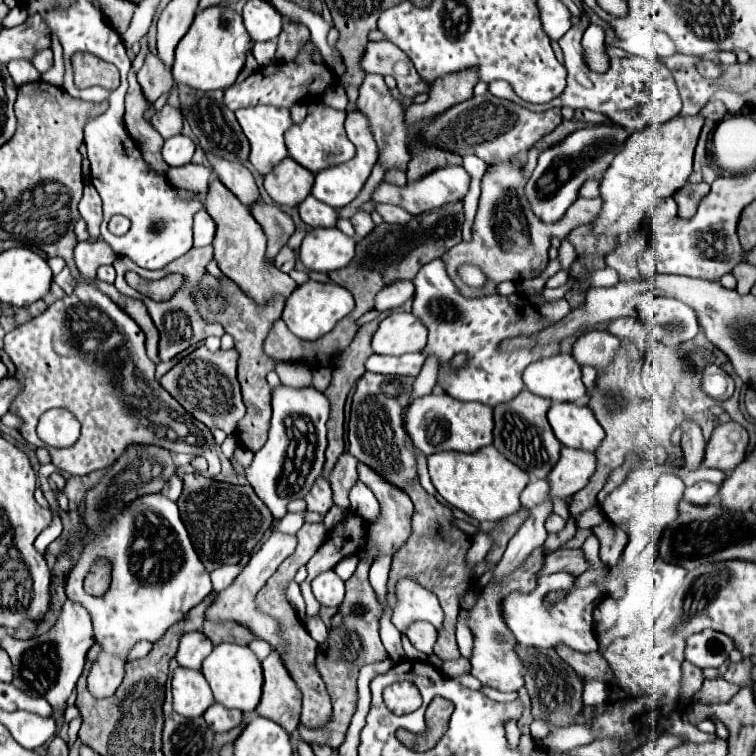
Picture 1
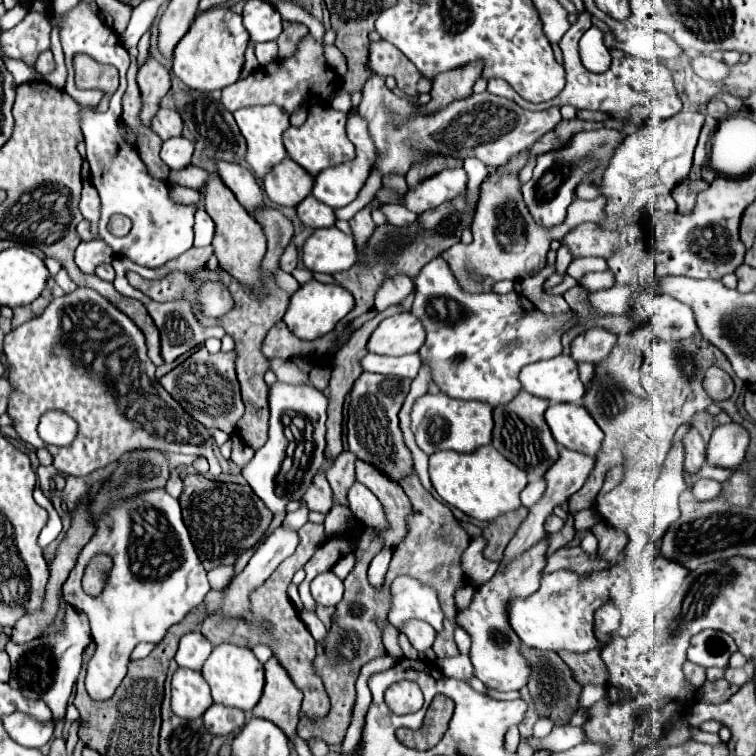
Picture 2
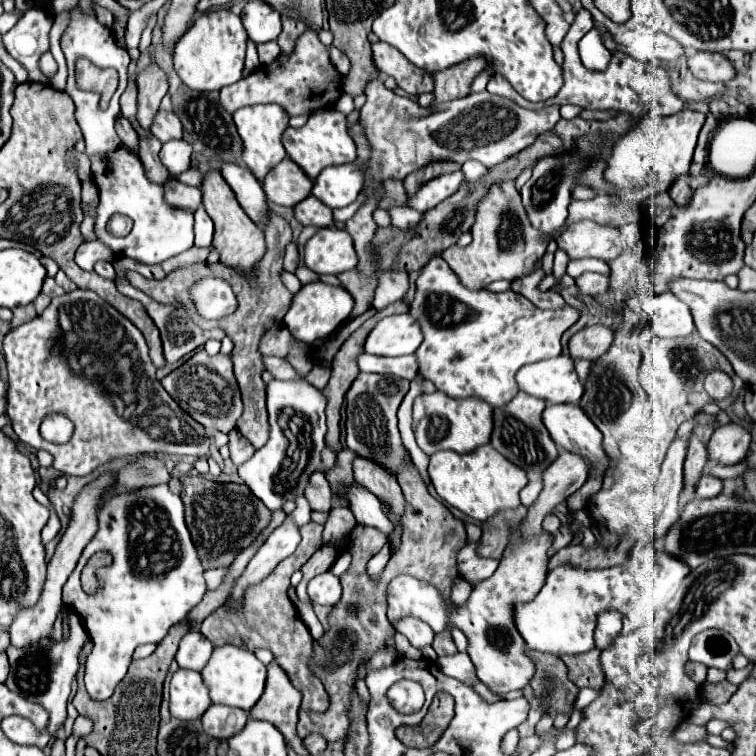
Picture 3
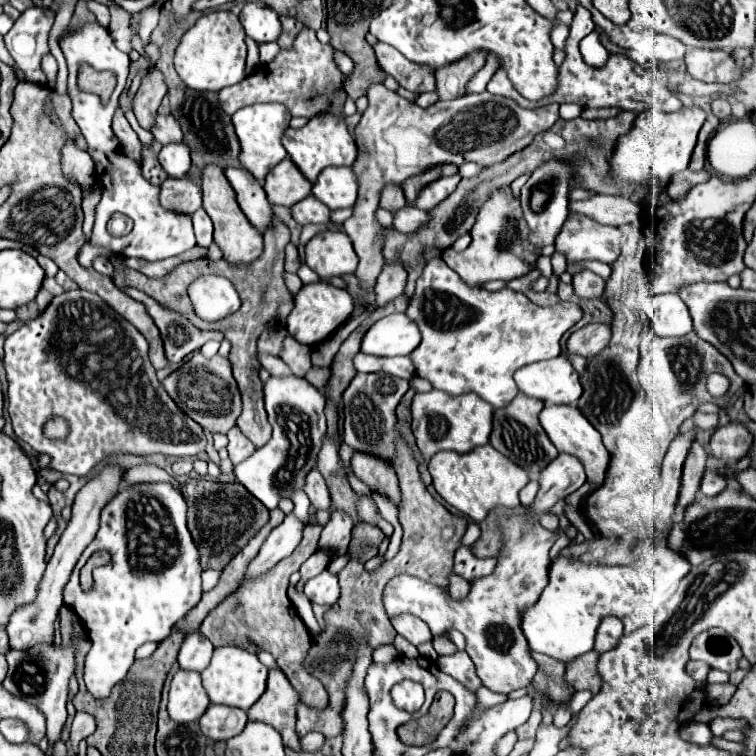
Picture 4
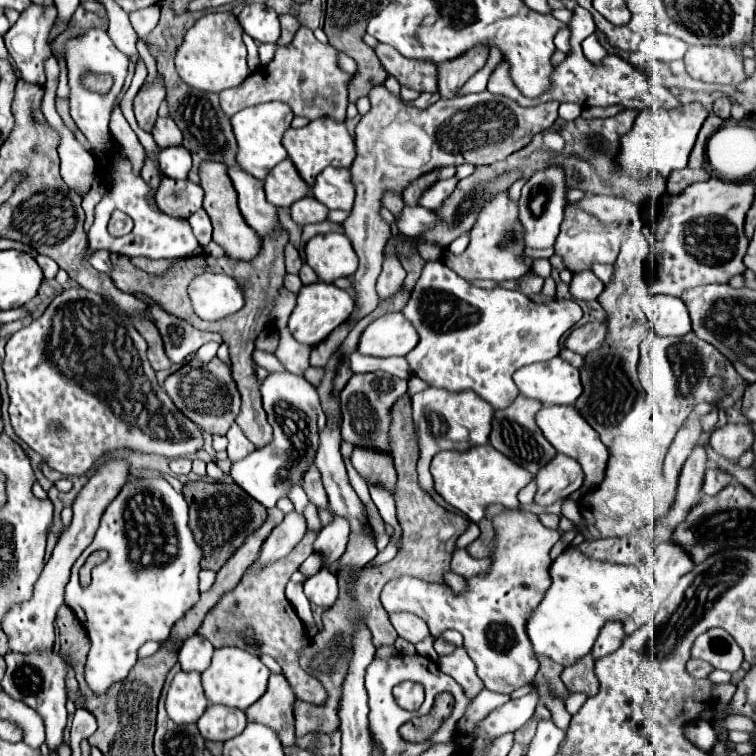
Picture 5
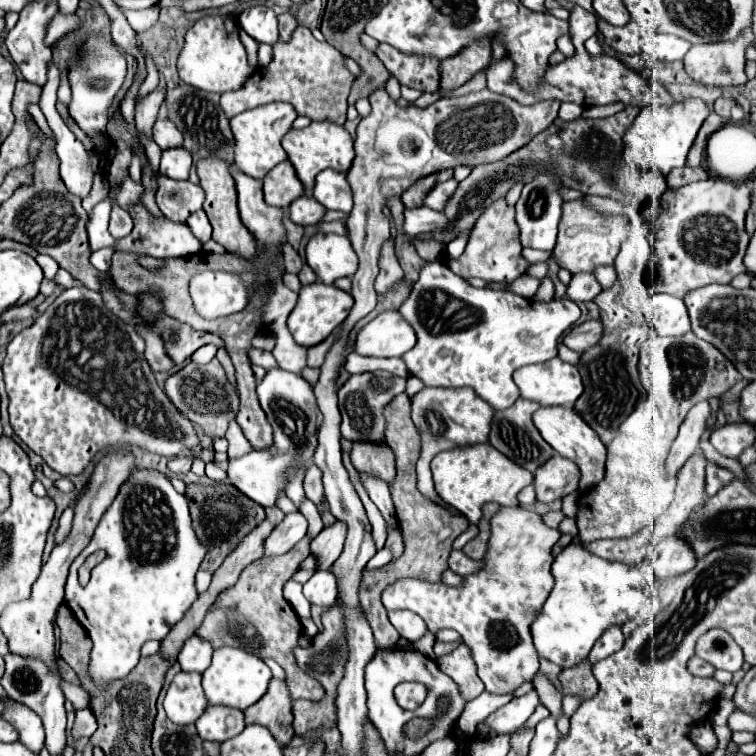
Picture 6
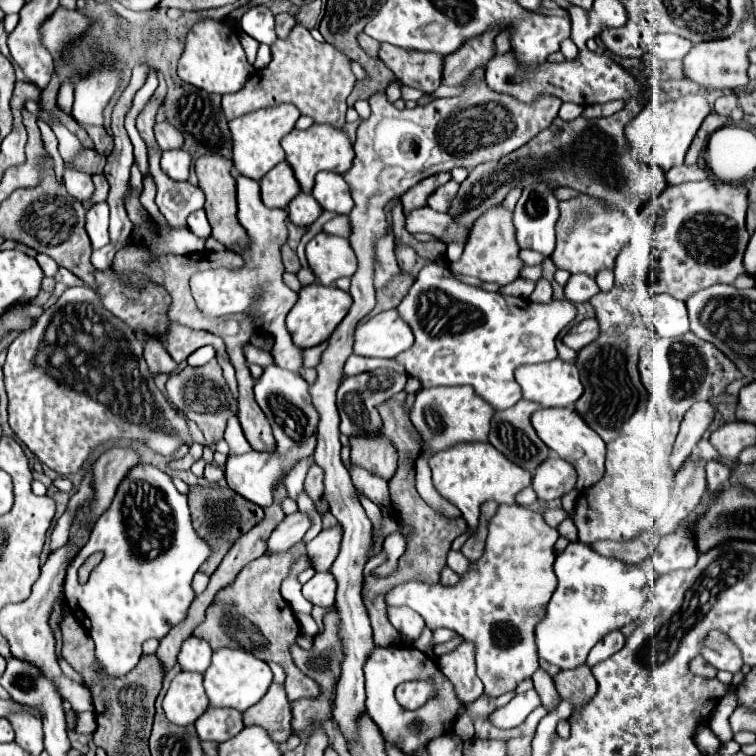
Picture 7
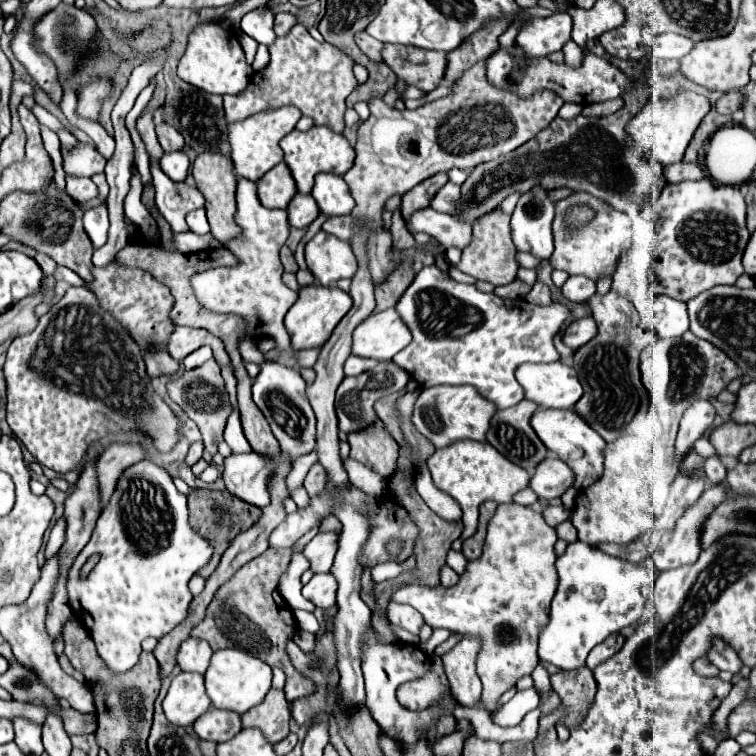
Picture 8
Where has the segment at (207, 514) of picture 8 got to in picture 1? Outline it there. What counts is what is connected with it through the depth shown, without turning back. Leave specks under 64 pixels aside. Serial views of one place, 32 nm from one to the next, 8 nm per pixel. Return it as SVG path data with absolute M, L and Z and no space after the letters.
M202 474L184 476L184 490L178 504L196 554L208 572L222 564L238 564L244 552L254 552L256 544L262 540L264 532L274 520L252 486L224 484L204 478Z

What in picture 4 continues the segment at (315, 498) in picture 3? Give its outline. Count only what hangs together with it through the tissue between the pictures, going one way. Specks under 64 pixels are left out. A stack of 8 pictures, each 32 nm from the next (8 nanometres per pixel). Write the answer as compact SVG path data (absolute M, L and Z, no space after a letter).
M312 468L312 472L308 472L306 476L306 484L304 484L304 492L308 494L312 506L316 510L328 510L330 508L330 500L328 500L328 490L324 484L324 478L320 476L320 472L316 468Z

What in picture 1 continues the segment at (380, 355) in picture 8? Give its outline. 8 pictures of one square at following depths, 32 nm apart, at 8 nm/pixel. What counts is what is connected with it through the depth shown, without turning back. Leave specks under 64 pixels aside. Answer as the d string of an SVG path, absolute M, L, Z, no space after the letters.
M396 312L384 318L372 336L372 350L376 354L402 356L408 352L422 352L426 344L424 324L410 312Z

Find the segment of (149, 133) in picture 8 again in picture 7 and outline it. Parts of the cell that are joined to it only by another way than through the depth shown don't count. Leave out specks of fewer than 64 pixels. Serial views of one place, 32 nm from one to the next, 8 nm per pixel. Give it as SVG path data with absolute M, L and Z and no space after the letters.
M152 98L152 100L144 106L144 110L140 112L140 116L138 116L138 120L136 120L136 128L138 128L140 136L144 138L146 146L148 146L148 148L156 148L156 150L160 150L158 144L156 144L156 140L154 140L154 116L156 116L158 106L160 106L160 104Z

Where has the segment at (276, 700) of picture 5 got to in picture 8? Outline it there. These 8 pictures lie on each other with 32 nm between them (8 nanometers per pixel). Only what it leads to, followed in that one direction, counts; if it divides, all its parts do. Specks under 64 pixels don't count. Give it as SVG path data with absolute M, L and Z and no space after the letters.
M270 690L268 696L256 708L242 714L242 728L258 728L264 738L272 744L284 740L284 734L290 732L290 710L282 690Z

